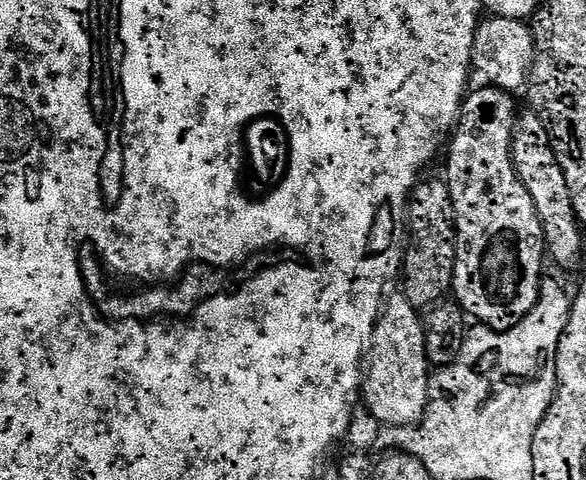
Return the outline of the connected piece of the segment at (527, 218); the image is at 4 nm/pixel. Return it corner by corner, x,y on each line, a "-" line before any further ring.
481,87
475,92
473,89
463,99
456,127
449,137
450,153
446,156
444,179
454,207
454,229
458,232
458,258
454,262
452,296
467,317
474,319
475,316
478,319
475,321
486,326
502,326
521,320
536,306
544,279
542,259
545,261
548,253
532,194
528,194
519,178
514,168
514,156
510,153
519,105
514,105
515,97
503,88

